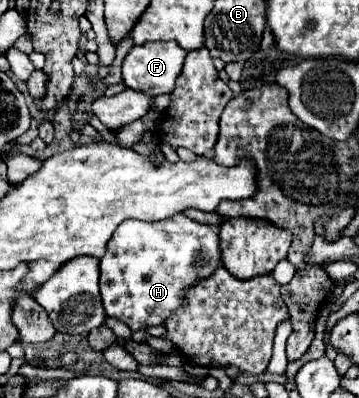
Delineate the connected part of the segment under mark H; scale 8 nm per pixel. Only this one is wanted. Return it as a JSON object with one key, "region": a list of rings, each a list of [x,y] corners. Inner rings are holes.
{"region":[[[175,214],[167,220],[159,222],[141,222],[141,220],[127,220],[123,222],[111,242],[107,244],[107,252],[101,258],[101,298],[109,318],[121,320],[133,332],[145,330],[147,326],[161,326],[179,308],[185,300],[189,288],[193,288],[199,280],[209,278],[221,266],[221,246],[219,234],[209,226],[197,224],[195,220],[187,218],[185,214]]]}

